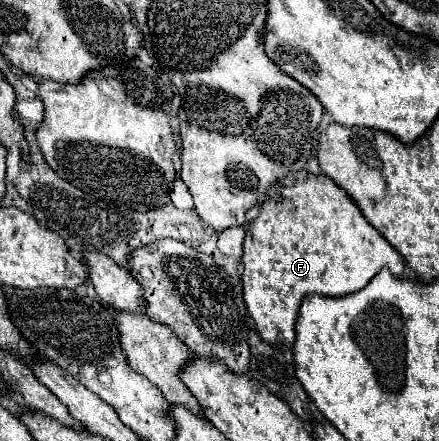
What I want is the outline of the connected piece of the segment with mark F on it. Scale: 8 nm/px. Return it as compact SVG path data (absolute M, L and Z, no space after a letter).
M308 176L304 182L286 186L276 198L262 204L260 216L250 224L244 240L242 254L242 284L248 314L256 322L258 336L272 346L292 348L296 342L296 320L302 300L310 294L322 296L346 296L362 290L382 268L388 268L392 276L402 276L404 258L394 250L376 228L362 216L358 206L338 188L328 176Z

